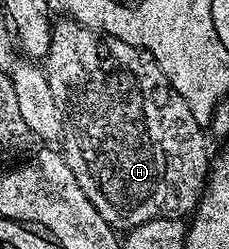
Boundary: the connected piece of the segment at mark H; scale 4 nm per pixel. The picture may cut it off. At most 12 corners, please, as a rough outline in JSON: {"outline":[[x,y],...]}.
{"outline":[[64,19],[60,148],[116,231],[197,208],[206,130],[145,49]]}

